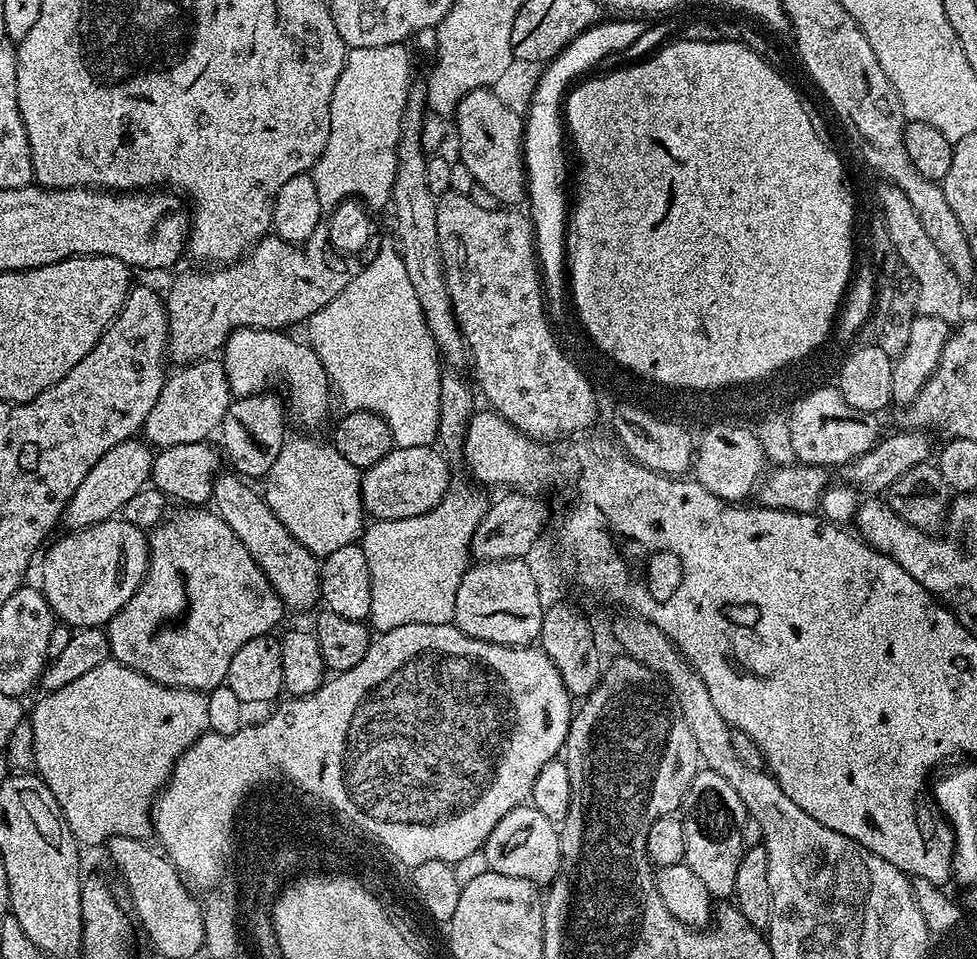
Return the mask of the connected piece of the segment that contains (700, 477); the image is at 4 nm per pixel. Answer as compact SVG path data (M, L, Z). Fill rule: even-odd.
M716 422L705 430L701 436L698 436L698 447L694 452L694 479L706 490L710 490L710 494L714 494L718 498L729 502L744 502L744 500L753 495L759 485L762 477L765 475L766 457L762 446L760 445L759 435L755 431L752 432L748 428L739 428L736 422Z

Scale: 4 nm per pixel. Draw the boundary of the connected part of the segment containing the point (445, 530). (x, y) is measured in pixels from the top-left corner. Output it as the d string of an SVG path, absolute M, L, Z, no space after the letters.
M453 479L448 492L426 514L401 520L372 520L362 547L370 566L370 614L367 623L377 633L411 624L451 624L456 619L454 598L458 582L470 566L474 530L486 511L484 496L475 483Z

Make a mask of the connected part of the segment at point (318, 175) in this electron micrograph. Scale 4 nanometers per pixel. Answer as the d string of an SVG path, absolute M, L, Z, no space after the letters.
M404 44L370 46L351 49L345 55L344 69L338 74L338 82L330 98L330 138L326 138L326 146L316 159L316 165L310 173L314 190L318 190L321 209L331 210L343 200L353 198L364 201L372 210L389 207L396 173L396 147L400 137L404 107L408 104L408 93L414 84L412 56L406 49Z

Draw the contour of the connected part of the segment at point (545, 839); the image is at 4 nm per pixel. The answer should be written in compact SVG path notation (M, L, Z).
M531 806L516 808L486 838L482 851L489 872L526 878L537 886L548 886L560 870L560 834L557 825L546 814Z

